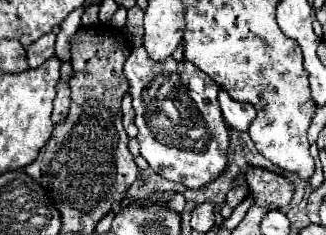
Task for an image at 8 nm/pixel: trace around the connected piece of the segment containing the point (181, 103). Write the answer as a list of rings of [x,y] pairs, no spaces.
[[[144,47],[132,49],[128,61],[124,63],[124,75],[130,81],[130,95],[136,111],[134,121],[138,127],[140,155],[146,159],[150,169],[168,181],[186,185],[188,189],[200,189],[216,179],[228,163],[226,155],[230,143],[228,127],[222,119],[222,111],[218,105],[218,85],[210,77],[206,77],[206,73],[190,65],[190,61],[176,61],[174,57],[154,61]]]

